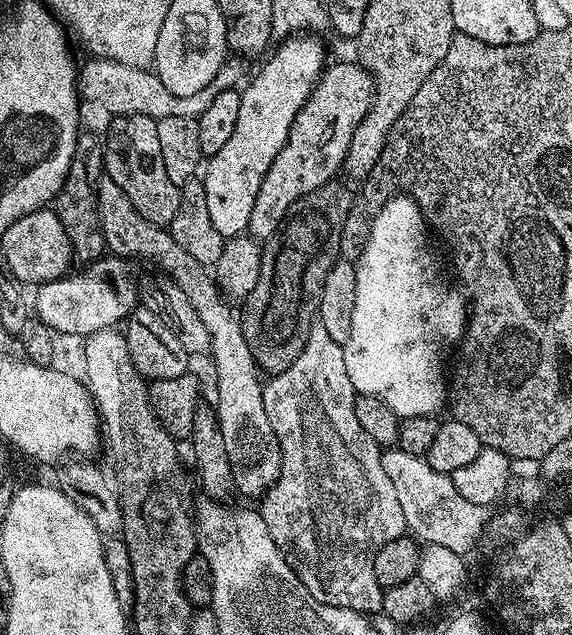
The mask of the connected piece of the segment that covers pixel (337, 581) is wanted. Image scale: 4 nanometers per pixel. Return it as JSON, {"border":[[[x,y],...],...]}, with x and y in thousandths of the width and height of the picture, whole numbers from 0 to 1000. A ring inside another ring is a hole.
{"border":[[[551,510],[538,526],[537,540],[531,542],[524,561],[517,561],[517,567],[510,567],[510,573],[502,583],[477,591],[470,597],[472,603],[467,600],[460,606],[462,649],[469,649],[469,661],[476,661],[479,683],[486,688],[486,698],[493,707],[493,742],[484,759],[465,773],[456,786],[460,791],[458,797],[455,795],[455,808],[460,819],[469,825],[486,861],[498,872],[503,888],[517,901],[517,907],[531,920],[531,926],[538,926],[538,932],[545,932],[545,939],[552,939],[552,945],[559,945],[566,951],[619,961],[624,967],[654,970],[654,965],[659,969],[666,962],[671,928],[657,913],[657,894],[654,893],[657,869],[664,869],[664,863],[671,863],[671,857],[678,857],[678,850],[705,846],[712,839],[712,831],[706,819],[706,800],[699,800],[692,769],[685,769],[685,756],[678,756],[678,743],[671,743],[670,710],[661,698],[650,693],[650,687],[643,687],[643,680],[636,680],[636,674],[629,674],[629,661],[622,661],[622,643],[619,641],[622,616],[608,592],[608,573],[601,573],[598,548],[600,540],[580,535],[580,529],[573,529],[572,518],[561,510]]]}

